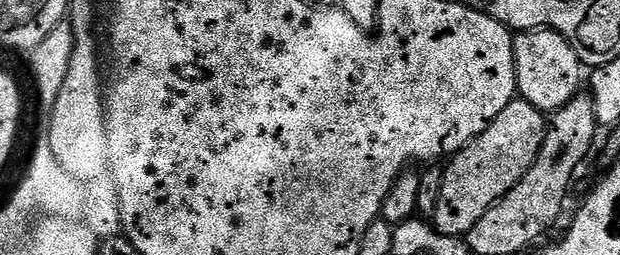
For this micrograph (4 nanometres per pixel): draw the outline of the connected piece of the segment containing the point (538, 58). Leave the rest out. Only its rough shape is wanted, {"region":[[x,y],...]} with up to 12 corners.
{"region":[[553,29],[513,39],[520,100],[551,115],[583,85]]}

